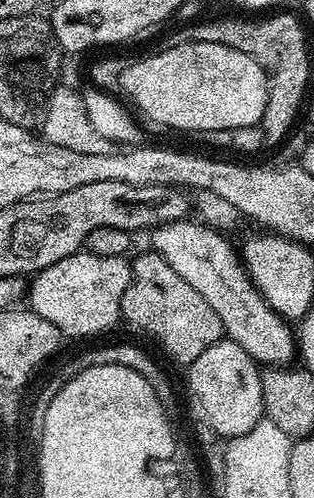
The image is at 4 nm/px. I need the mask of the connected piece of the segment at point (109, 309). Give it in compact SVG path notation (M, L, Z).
M80 251L45 267L30 278L25 297L31 312L49 319L64 338L95 337L120 324L121 299L131 282L127 257L98 257Z

